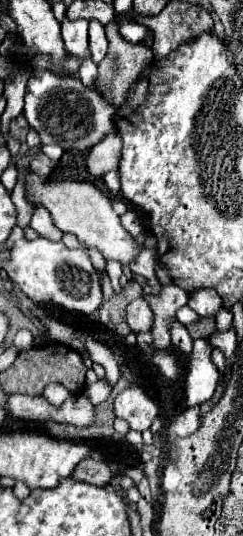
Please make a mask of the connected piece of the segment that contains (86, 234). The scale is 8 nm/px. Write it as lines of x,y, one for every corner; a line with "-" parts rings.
28,174
26,178
26,198
34,206
46,206
54,218
54,224
62,232
74,234
84,246
96,248
102,252
106,260
116,260
122,266
132,266
142,250
148,244
138,244
120,224
120,216
114,212
110,198
106,198
94,184
88,182
50,182
36,174

